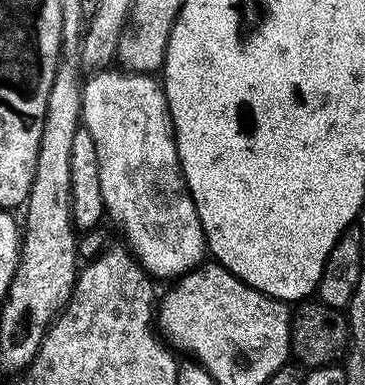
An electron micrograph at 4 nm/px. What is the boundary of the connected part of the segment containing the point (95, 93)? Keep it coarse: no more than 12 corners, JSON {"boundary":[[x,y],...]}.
{"boundary":[[82,83],[104,211],[154,279],[204,261],[166,94]]}

